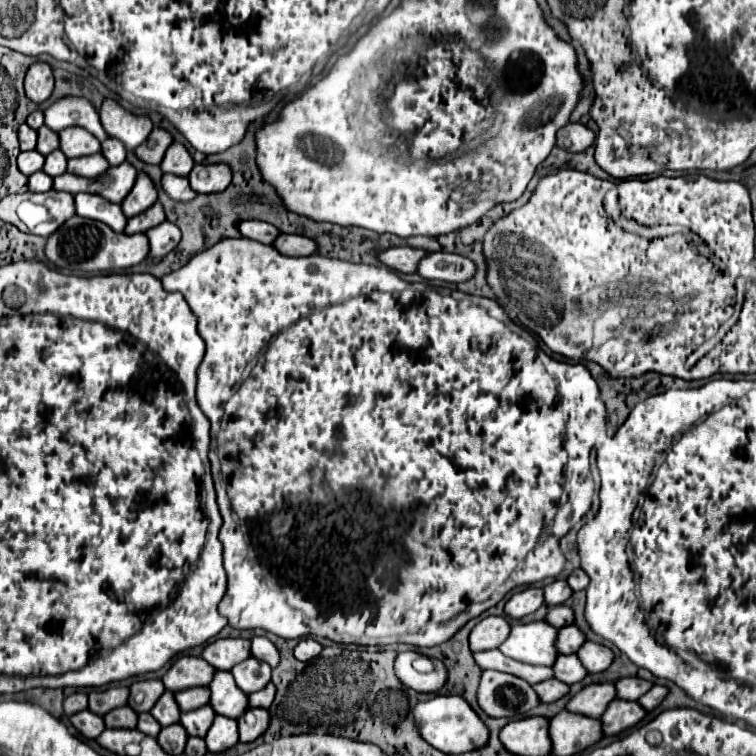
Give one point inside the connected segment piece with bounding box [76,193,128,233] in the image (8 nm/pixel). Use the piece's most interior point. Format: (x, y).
(87, 205)

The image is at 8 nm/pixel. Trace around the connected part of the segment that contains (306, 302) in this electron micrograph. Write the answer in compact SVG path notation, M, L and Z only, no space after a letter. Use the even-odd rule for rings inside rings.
M240 237L216 243L214 247L192 257L192 261L188 261L188 265L180 267L176 273L168 273L160 279L166 291L178 291L184 295L192 313L198 319L198 333L206 343L206 355L198 367L196 399L202 413L211 423L208 457L217 504L224 519L220 529L220 543L224 547L228 589L218 609L220 615L226 617L228 625L234 629L264 629L284 639L318 635L344 645L440 645L448 641L456 631L460 631L470 619L500 603L502 597L514 587L532 585L546 577L558 577L566 563L560 541L570 531L570 517L574 515L574 523L578 523L592 507L594 481L588 457L590 451L601 445L607 437L607 414L604 401L600 399L598 385L592 379L590 371L584 365L556 361L556 373L550 375L544 367L546 353L540 351L542 361L538 359L535 337L527 330L520 332L520 335L516 333L516 328L523 327L516 327L510 321L510 317L496 299L468 295L443 287L428 287L424 283L410 283L404 287L402 279L394 283L392 277L394 273L384 267L354 265L342 259L330 259L322 255L286 257L270 245ZM502 321L514 330L508 329ZM524 333L528 333L530 341L522 337ZM246 363L254 363L254 367L248 379L240 379ZM288 502L292 509L280 509ZM232 511L238 515L240 539L234 539ZM260 513L276 513L276 525L256 525L256 521L260 521Z

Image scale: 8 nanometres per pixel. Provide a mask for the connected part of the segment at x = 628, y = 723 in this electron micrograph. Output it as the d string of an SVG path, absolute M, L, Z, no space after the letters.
M614 699L604 715L600 717L604 735L618 735L630 727L634 727L638 721L642 721L646 715L646 709L638 701L624 701Z

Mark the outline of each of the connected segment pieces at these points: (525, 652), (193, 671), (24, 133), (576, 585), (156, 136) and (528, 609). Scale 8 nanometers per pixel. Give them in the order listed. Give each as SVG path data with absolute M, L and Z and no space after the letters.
M546 621L516 623L512 625L508 641L504 641L498 649L516 661L532 665L554 665L558 657L556 633L558 629Z
M180 657L162 677L162 683L174 693L190 687L208 687L214 673L216 669L202 657Z
M26 123L18 127L18 139L20 139L20 149L22 151L36 149L36 131L30 129Z
M576 569L570 577L568 577L568 585L574 589L574 591L582 591L586 589L590 583L590 577L582 571L582 569Z
M154 127L152 133L148 135L148 141L144 141L144 145L138 145L134 149L134 155L144 163L160 165L170 143L172 143L172 135L160 127Z
M538 587L524 589L516 595L512 595L504 607L506 615L512 619L522 619L534 611L538 611L544 605L544 591Z

